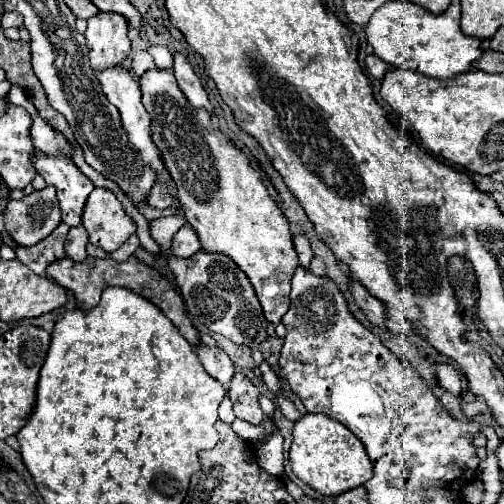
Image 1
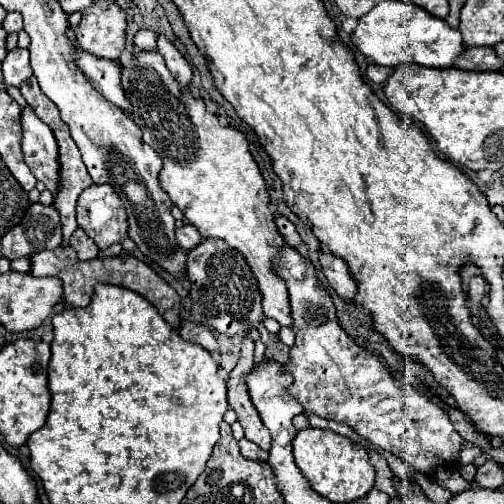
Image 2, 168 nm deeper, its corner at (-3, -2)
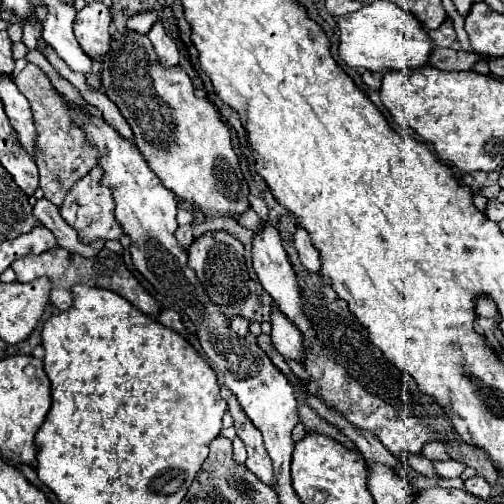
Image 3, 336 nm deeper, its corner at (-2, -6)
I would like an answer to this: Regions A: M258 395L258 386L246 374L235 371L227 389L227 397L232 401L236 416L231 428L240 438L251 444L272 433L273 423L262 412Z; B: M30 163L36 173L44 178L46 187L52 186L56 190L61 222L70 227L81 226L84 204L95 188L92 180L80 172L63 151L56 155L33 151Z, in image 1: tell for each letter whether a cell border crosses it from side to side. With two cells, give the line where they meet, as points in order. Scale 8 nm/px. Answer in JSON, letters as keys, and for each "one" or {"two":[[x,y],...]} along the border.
{"A":{"two":[[236,418],[238,417],[254,425],[258,425],[266,418]]},"B":"one"}

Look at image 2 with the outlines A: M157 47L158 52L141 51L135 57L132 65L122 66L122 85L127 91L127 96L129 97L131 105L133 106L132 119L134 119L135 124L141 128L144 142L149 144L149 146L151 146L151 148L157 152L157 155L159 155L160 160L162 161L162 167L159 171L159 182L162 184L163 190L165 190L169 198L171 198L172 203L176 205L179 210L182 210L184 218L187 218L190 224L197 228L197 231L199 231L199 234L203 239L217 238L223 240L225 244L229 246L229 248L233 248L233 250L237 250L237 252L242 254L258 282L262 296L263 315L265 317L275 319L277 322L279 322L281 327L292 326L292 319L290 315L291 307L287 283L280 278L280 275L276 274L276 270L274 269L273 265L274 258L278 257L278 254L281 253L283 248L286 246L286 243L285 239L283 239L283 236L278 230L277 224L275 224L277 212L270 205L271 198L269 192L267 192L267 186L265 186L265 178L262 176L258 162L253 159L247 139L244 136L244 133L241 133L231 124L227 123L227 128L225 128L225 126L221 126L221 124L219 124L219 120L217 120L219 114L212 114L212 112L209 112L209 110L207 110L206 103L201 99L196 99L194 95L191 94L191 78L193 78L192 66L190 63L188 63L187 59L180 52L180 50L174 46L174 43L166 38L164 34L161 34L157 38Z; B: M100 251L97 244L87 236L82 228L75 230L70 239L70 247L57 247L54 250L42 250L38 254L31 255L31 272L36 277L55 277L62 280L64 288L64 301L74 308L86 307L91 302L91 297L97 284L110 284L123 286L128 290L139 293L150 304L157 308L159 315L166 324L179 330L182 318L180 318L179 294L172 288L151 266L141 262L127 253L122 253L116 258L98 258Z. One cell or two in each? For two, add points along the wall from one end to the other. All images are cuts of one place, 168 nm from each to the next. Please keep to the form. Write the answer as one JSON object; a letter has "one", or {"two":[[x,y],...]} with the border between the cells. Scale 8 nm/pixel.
{"A":{"two":[[158,51],[178,85],[184,89],[189,89]]},"B":{"two":[[69,247],[82,260],[97,257]]}}

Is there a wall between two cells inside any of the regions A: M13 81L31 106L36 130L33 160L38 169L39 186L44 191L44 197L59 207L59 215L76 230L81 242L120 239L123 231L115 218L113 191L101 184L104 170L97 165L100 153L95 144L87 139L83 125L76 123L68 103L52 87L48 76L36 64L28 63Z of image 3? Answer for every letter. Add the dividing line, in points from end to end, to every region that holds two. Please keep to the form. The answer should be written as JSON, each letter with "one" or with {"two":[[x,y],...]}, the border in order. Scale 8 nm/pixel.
{"A":{"two":[[97,165],[91,168],[65,193],[60,207]]}}

